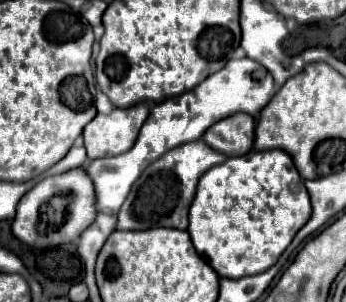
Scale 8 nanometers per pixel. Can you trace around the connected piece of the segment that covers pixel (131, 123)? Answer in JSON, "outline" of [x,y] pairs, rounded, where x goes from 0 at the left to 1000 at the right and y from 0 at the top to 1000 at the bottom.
{"outline":[[[283,305],[275,318],[275,358],[280,364],[275,391],[240,430],[257,530],[309,523],[309,517],[344,517],[344,510],[367,503],[390,477],[402,424],[413,417],[413,404],[431,384],[431,351],[419,338],[390,344],[379,358],[338,358],[324,348],[312,321],[295,305]]]}

